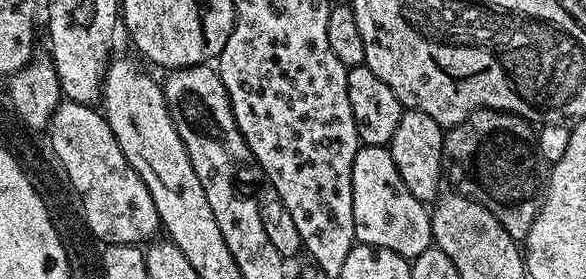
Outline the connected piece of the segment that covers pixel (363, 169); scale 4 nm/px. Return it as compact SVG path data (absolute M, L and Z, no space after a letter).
M361 145L354 156L352 207L357 243L390 248L390 252L398 252L409 260L417 258L433 245L429 207L410 196L410 188L402 184L402 176L398 176L394 156L390 156L387 146Z

